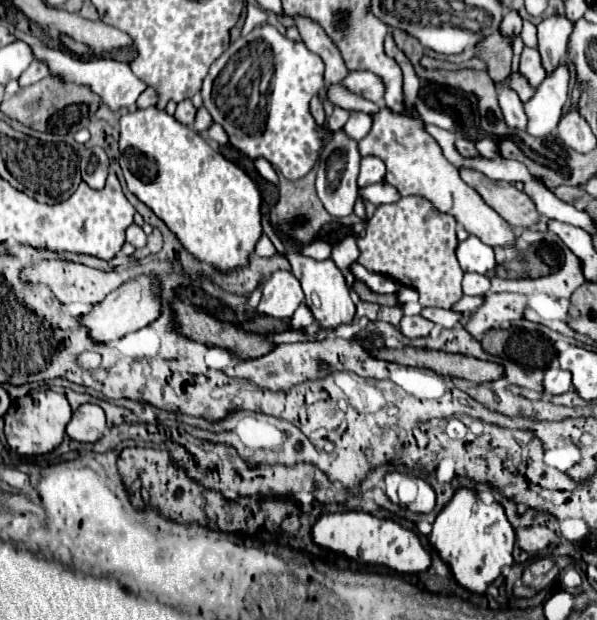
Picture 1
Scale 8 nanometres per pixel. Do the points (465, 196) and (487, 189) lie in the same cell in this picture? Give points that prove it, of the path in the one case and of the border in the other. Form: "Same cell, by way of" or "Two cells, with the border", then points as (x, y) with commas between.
Two cells, with the border (460, 169), (463, 182), (471, 186), (473, 190), (476, 190), (477, 194), (516, 231)

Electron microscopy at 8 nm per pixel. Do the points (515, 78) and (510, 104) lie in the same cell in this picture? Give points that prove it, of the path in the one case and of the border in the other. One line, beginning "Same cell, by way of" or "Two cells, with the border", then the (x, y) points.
Two cells, with the border (507, 80), (510, 84), (510, 88), (517, 92), (522, 103)

